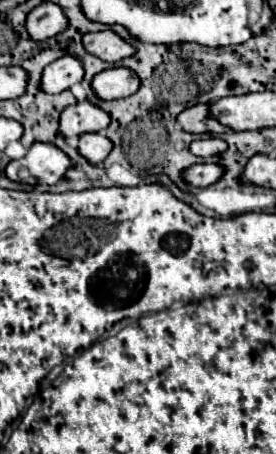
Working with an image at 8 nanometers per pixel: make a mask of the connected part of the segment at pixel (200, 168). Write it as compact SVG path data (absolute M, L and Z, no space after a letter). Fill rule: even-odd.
M203 163L203 165L191 165L183 177L195 185L195 187L209 187L213 183L217 183L223 177L225 169L221 169L221 165L217 163Z

